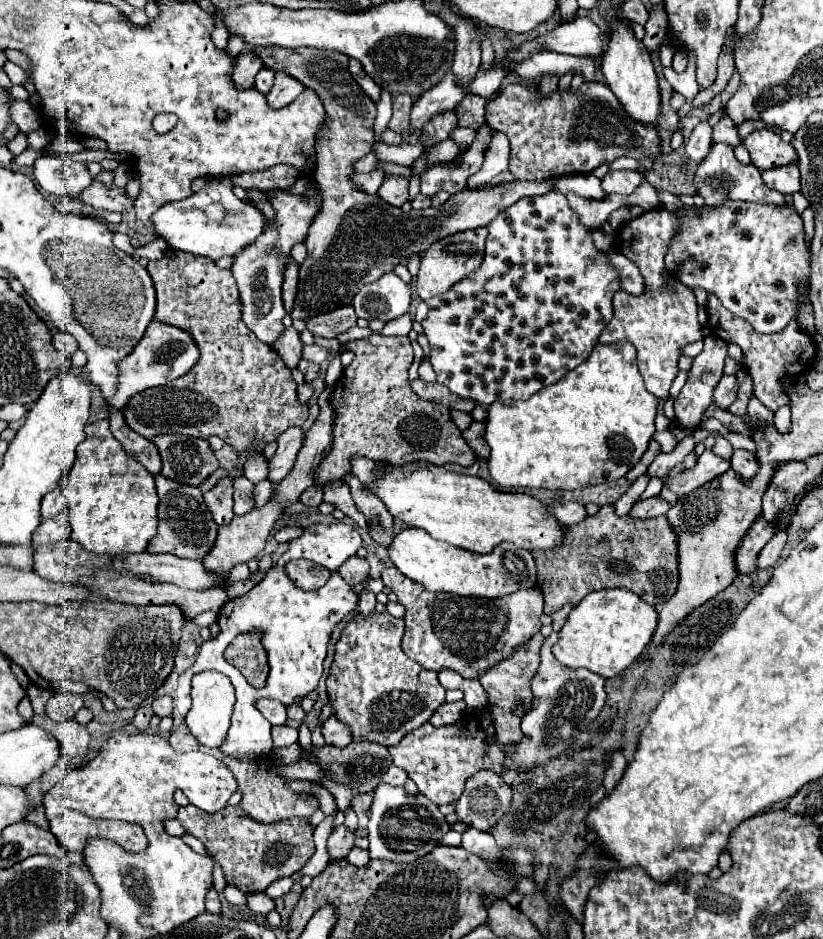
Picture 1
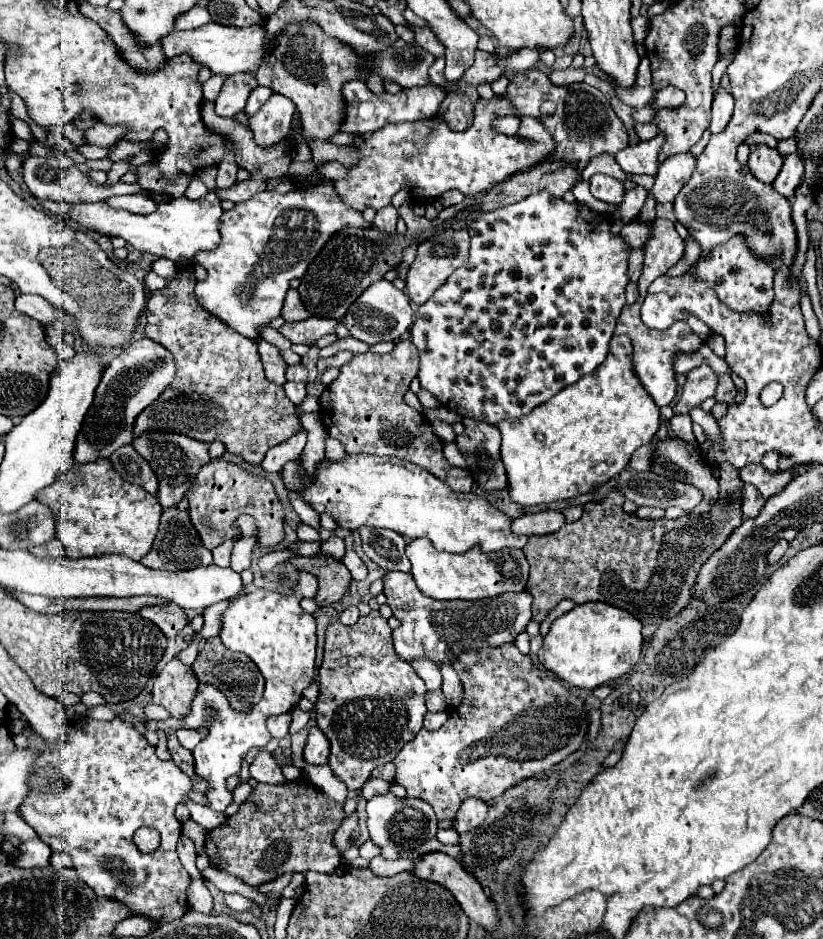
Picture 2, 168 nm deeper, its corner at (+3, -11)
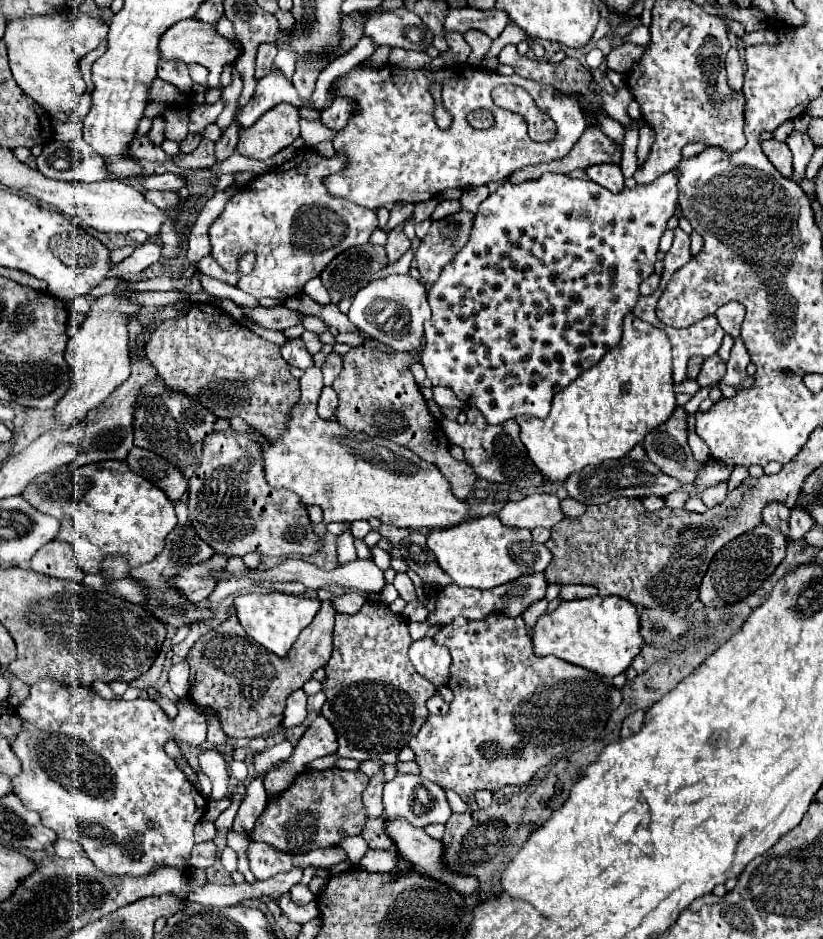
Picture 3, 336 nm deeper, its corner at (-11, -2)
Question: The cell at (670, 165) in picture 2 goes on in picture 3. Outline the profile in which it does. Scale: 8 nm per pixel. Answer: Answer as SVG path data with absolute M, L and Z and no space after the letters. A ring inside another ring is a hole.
M668 171L650 185L636 187L636 189L624 189L620 193L612 193L602 185L596 185L594 181L584 179L572 179L568 175L556 175L556 173L544 173L536 181L528 183L504 183L500 185L492 195L488 195L476 217L474 217L474 231L472 239L468 241L468 247L462 247L456 253L456 259L450 263L450 267L444 267L440 273L440 279L430 287L428 301L432 307L432 319L424 323L426 333L426 349L420 357L420 363L426 369L428 379L432 385L448 387L456 393L456 397L470 405L478 407L488 423L504 423L508 419L514 419L518 415L532 415L538 419L546 419L550 413L552 397L562 391L566 385L570 385L576 377L580 377L586 369L596 365L610 349L614 349L622 339L622 319L634 309L640 291L638 285L654 271L656 255L658 255L658 241L662 233L666 231L666 221L674 215L678 205L678 173Z

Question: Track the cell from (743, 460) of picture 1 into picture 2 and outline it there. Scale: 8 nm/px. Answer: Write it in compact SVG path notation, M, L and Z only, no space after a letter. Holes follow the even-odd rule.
M744 484L744 496L742 496L742 512L746 518L758 516L766 500L760 500L760 492L752 484Z

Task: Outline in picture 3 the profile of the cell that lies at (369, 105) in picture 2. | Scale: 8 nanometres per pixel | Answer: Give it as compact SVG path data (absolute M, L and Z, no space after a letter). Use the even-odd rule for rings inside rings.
M336 97L334 103L322 111L322 123L330 129L344 129L346 123L350 121L350 117L356 111L356 101L346 99L346 97Z

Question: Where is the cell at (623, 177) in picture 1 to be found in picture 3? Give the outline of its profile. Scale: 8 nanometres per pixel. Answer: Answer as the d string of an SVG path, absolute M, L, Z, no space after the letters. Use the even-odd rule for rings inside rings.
M614 163L592 165L590 169L586 169L586 173L594 183L598 183L614 193L620 193L624 189L624 175L622 175L620 165L614 165Z

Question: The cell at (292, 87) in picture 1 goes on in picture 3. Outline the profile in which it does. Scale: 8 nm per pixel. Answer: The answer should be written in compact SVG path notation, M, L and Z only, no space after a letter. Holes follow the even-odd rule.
M280 103L266 111L250 129L240 133L236 151L252 159L268 159L292 145L300 133L298 107Z

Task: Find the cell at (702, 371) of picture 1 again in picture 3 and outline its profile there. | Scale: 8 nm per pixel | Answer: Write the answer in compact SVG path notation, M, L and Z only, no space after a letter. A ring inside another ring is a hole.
M712 355L704 361L702 371L700 371L696 381L698 381L700 387L712 387L714 383L720 383L724 375L726 375L726 363L722 363L718 359L718 355Z

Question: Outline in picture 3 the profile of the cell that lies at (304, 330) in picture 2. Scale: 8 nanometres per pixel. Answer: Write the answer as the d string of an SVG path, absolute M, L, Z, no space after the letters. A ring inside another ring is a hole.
M278 305L274 309L266 309L266 307L256 307L256 309L244 309L244 313L248 317L252 317L258 325L268 327L268 329L276 329L276 331L284 331L288 327L294 325L302 325L302 313L300 311L292 311L286 309L284 305Z

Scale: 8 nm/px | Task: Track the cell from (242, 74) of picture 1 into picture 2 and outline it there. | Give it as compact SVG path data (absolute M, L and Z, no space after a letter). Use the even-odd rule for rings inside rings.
M234 74L224 80L220 96L214 102L214 112L224 118L232 118L244 110L250 92L258 86L254 74Z

